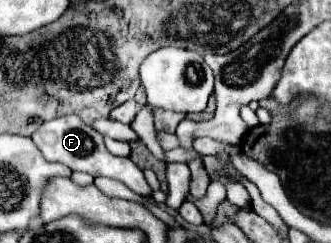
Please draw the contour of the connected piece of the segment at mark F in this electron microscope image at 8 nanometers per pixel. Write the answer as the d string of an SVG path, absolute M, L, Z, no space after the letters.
M63 115L63 117L41 123L31 139L47 161L63 163L71 171L85 171L93 177L109 177L109 179L121 181L123 185L127 185L131 191L139 195L151 195L151 187L147 185L143 171L131 159L111 155L103 143L103 135L95 131L91 125L83 123L77 115Z

